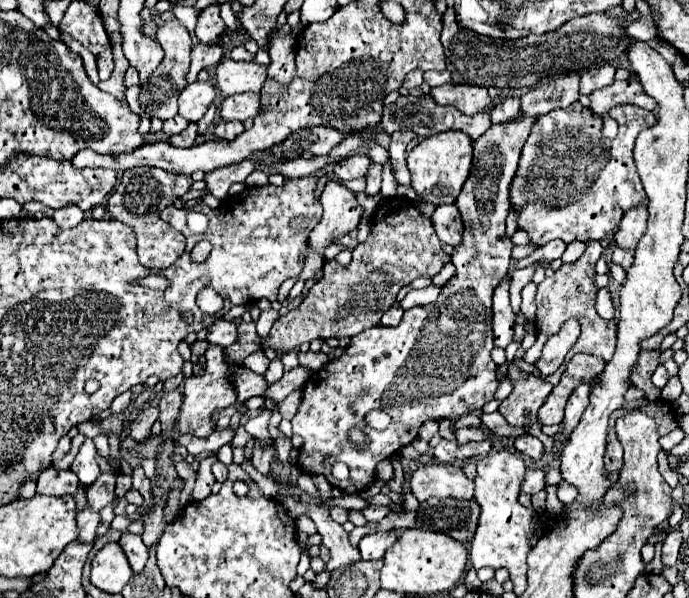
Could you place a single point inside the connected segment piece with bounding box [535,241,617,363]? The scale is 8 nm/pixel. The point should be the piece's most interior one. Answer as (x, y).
(570, 294)

